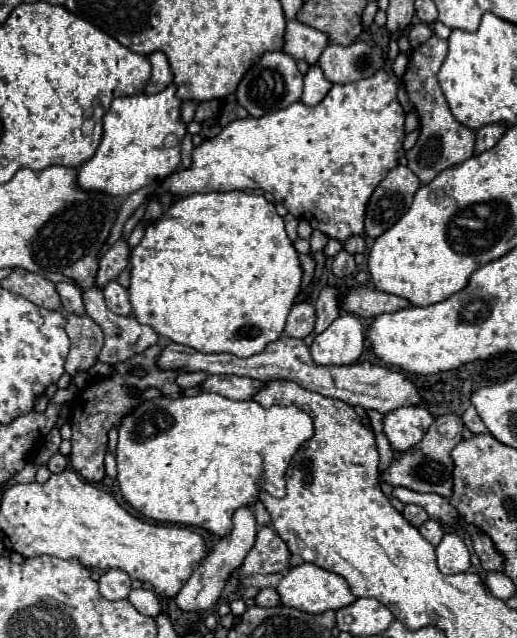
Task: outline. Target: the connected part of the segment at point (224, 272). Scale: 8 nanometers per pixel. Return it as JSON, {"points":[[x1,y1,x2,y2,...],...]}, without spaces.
{"points":[[233,190,233,192,207,192,207,194,191,194,173,206,169,206,161,218,153,224,147,226,143,240,139,242,137,248,131,252,131,306,133,314,141,324,149,324,159,336,165,336,177,344,185,344,195,348,197,352,205,354,215,354,215,352,229,352,239,358,249,358,265,350,265,346,273,340,277,340,283,334,289,310,295,304,297,294,301,292,301,278,303,278,303,268,299,262,299,252,295,250,293,242,289,240,285,232,285,222,283,218,275,212,275,206,263,196,263,194,253,194,245,190]]}

